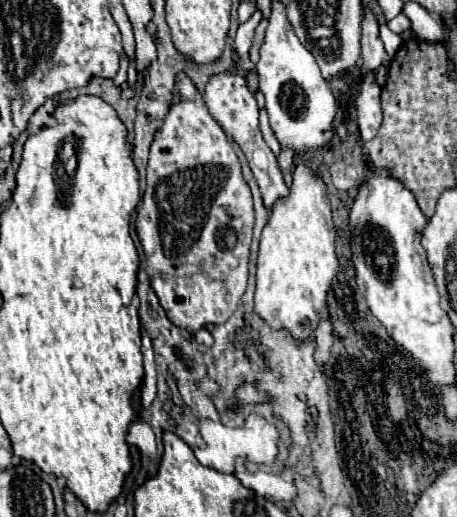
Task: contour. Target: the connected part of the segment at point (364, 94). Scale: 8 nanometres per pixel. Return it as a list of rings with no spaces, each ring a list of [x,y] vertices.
[[[366,74],[360,82],[356,106],[358,106],[358,126],[362,140],[372,140],[382,124],[382,108],[380,108],[380,92],[382,88],[376,84],[374,74]]]

